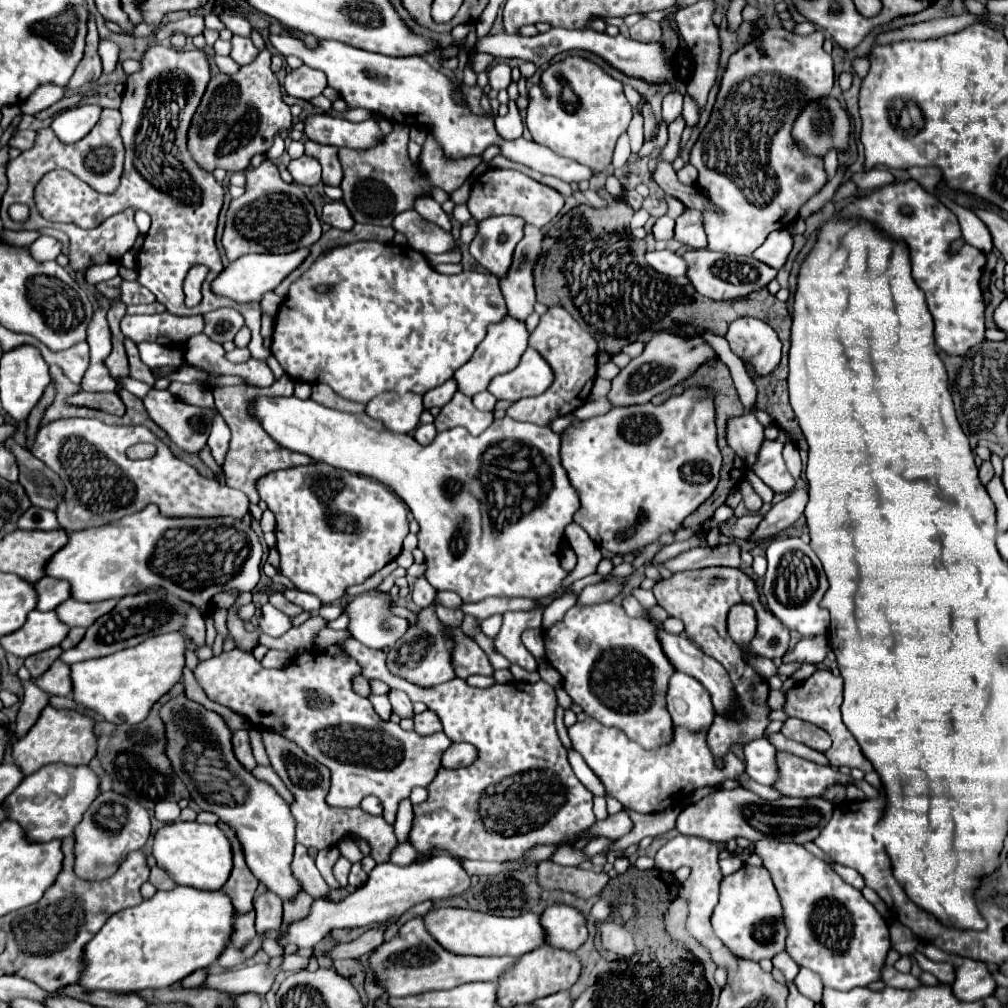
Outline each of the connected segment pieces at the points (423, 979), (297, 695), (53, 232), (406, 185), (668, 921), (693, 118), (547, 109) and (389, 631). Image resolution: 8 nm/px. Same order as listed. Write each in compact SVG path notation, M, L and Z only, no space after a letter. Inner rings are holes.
M413 917L407 921L393 941L379 945L375 955L371 955L371 967L377 975L377 981L391 997L405 997L435 989L453 989L471 981L497 981L505 969L513 967L513 961L517 959L453 955L425 931L423 917Z
M233 649L201 661L195 669L195 677L211 701L229 707L257 729L279 733L281 737L297 743L297 747L331 771L331 789L326 797L329 805L356 808L366 795L375 795L385 807L385 821L395 823L399 801L407 799L413 787L427 787L435 779L441 767L441 755L451 741L445 733L419 737L415 731L403 731L397 723L383 721L375 713L371 701L353 691L353 679L357 675L361 675L361 665L353 657L327 655L323 651L305 651L305 655L297 655L297 659L293 659L287 667L265 669L251 651Z
M50 227L39 229L38 232L42 235L46 235L46 234L50 235L56 238L58 241L62 242L63 244L62 254L67 255L69 240L65 233Z
M395 125L393 131L385 135L381 145L373 149L355 151L341 148L338 156L343 165L343 203L349 207L357 223L371 225L391 225L397 213L413 209L413 199L417 199L421 191L425 191L425 195L431 195L433 189L453 193L465 183L465 179L469 179L473 169L483 163L481 155L469 159L445 159L433 135L427 135L427 141L423 143L419 155L419 163L415 165L407 153L407 125Z
M675 899L665 915L665 927L667 933L675 939L675 941L683 941L703 963L709 963L713 959L709 959L709 951L705 951L705 947L701 947L691 935L689 931L685 931L685 919L687 919L687 903L685 899Z
M685 95L685 105L683 105L683 119L685 119L685 125L687 127L693 127L693 125L697 125L697 121L699 121L699 115L697 115L697 109L695 109L697 105L693 103L693 99L689 97L689 95Z
M565 57L563 61L551 63L543 73L541 81L529 89L529 107L527 107L527 119L525 125L533 135L533 141L539 145L549 147L561 157L573 159L595 173L601 173L605 167L611 165L613 149L621 133L627 131L631 121L631 105L623 93L623 85L609 77L599 65L583 59L583 57Z
M371 591L355 597L345 607L345 615L349 617L347 631L371 649L393 648L407 631L409 622L393 615L391 607L391 599Z

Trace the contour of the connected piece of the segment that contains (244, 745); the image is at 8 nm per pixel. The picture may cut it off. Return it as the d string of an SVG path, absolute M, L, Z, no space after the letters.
M235 731L233 733L233 751L237 755L237 761L247 769L247 771L253 771L253 767L257 765L255 763L255 757L251 753L251 745L249 745L249 735L247 731Z

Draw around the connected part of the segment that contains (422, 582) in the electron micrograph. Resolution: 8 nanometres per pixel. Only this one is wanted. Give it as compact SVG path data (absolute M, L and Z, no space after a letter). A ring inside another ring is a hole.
M419 575L417 577L417 581L415 581L415 585L413 585L413 591L411 591L411 595L413 595L413 603L417 605L417 607L429 607L431 603L433 603L433 599L435 599L435 589L431 587L431 583L425 579L425 575Z

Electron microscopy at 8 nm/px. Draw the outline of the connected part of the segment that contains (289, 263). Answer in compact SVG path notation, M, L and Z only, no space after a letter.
M301 249L301 251L291 251L291 253L283 253L283 255L243 255L237 261L229 263L227 269L223 269L223 273L213 281L213 291L217 295L225 295L231 297L233 301L239 303L249 303L249 301L261 301L261 297L267 291L273 291L291 271L295 271L305 257L309 255L309 249Z

